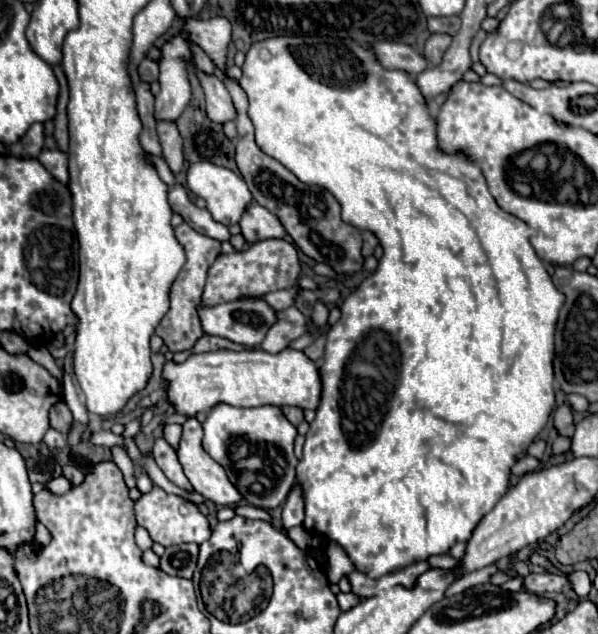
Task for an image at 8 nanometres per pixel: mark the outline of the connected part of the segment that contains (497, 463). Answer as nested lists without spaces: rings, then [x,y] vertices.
[[[277,36],[257,42],[249,48],[241,88],[249,96],[249,118],[255,126],[255,140],[259,148],[285,164],[301,182],[315,184],[329,190],[343,208],[343,220],[359,230],[371,230],[381,246],[383,258],[377,270],[361,282],[361,286],[341,304],[339,322],[327,332],[325,356],[321,362],[323,396],[317,416],[305,436],[303,458],[297,466],[297,482],[305,500],[303,528],[309,534],[321,534],[337,542],[355,570],[369,578],[381,578],[429,556],[449,554],[455,542],[467,542],[479,520],[501,500],[509,488],[511,466],[527,454],[529,444],[543,430],[553,406],[553,332],[555,322],[565,302],[565,296],[553,286],[543,262],[537,258],[529,236],[533,228],[507,214],[493,200],[487,182],[477,164],[461,154],[445,154],[437,146],[435,122],[429,116],[425,100],[413,80],[403,70],[385,70],[375,54],[353,42],[317,36],[311,44],[297,48],[297,38]]]

